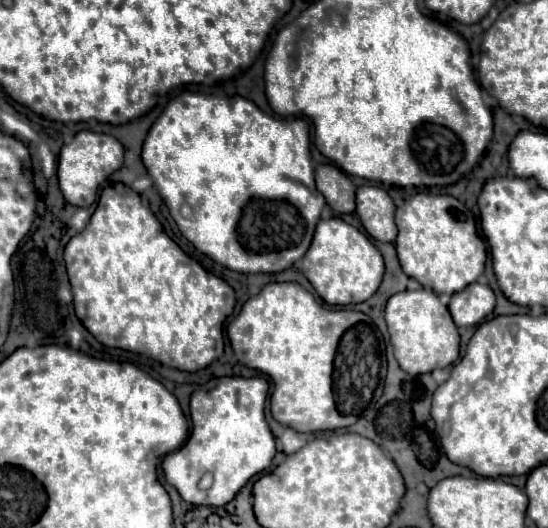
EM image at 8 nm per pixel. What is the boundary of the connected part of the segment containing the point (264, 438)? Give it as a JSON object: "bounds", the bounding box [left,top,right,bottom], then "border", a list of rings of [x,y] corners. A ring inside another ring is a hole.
{"bounds":[164,377,276,505],"border":[[[262,377],[212,379],[192,393],[192,433],[188,441],[164,457],[166,481],[178,489],[184,501],[194,505],[226,505],[256,473],[264,471],[276,455],[274,437],[264,419],[268,381]],[[212,473],[212,485],[200,489],[200,479]]]}

